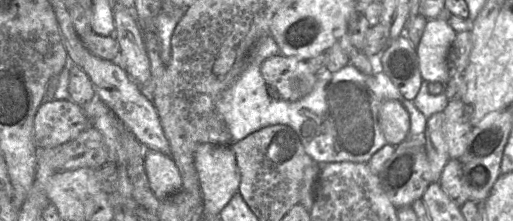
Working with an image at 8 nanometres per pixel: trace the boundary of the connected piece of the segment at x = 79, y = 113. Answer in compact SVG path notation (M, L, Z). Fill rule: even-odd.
M45 100L34 118L34 140L38 148L56 148L90 127L82 107L72 100Z

